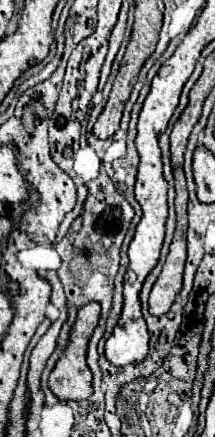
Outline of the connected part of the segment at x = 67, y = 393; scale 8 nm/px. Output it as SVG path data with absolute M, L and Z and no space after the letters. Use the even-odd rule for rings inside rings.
M87 303L79 309L77 313L77 319L75 319L75 325L71 329L71 335L69 335L69 343L63 351L63 355L59 357L55 369L51 371L49 375L49 387L53 391L53 395L57 399L63 399L63 401L69 401L69 399L89 399L93 395L93 387L91 387L91 371L85 363L85 355L87 355L87 343L93 335L93 329L97 327L97 321L99 321L99 303Z

